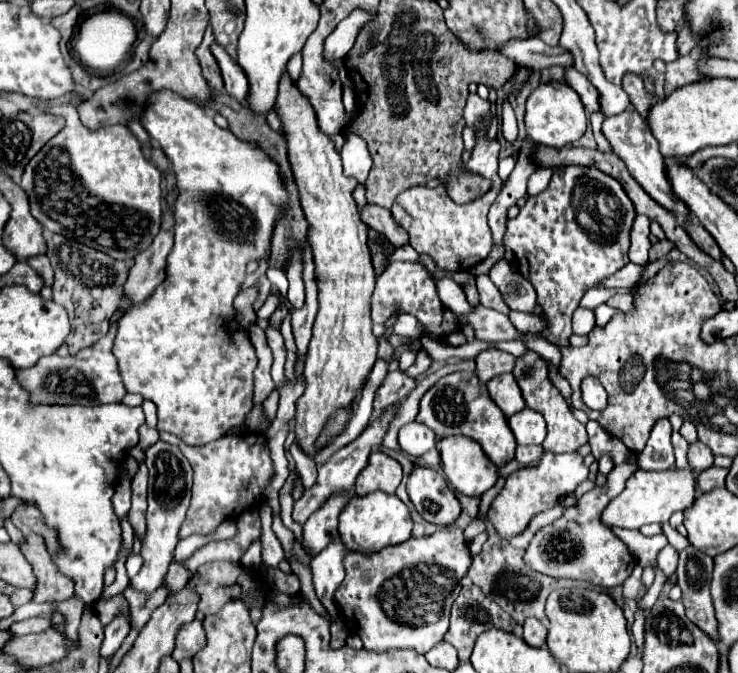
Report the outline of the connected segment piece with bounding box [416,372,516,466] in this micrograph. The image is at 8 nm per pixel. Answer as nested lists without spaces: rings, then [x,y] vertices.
[[[454,372],[440,378],[436,386],[432,386],[428,394],[424,394],[416,420],[426,424],[430,430],[434,430],[434,434],[442,438],[452,434],[474,438],[484,448],[486,456],[496,462],[496,466],[504,466],[514,458],[516,440],[512,438],[508,420],[490,398],[486,384],[480,384],[474,372]]]

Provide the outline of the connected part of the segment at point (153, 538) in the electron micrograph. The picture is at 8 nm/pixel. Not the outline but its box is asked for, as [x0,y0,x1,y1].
[130,440,192,592]

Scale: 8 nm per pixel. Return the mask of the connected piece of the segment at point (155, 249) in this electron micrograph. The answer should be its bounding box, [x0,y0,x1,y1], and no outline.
[124,230,174,304]

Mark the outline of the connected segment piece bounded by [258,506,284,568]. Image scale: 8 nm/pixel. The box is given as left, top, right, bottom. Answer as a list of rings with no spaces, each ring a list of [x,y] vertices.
[[[262,506],[260,510],[260,518],[262,518],[262,562],[276,568],[282,560],[284,560],[284,550],[280,540],[276,538],[276,534],[272,532],[272,512],[268,506]]]

